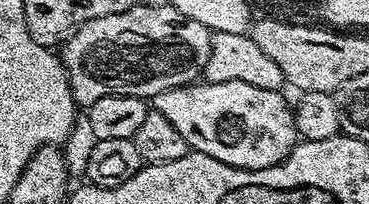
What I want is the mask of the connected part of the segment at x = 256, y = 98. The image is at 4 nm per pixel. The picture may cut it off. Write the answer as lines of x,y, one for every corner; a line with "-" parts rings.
194,82
159,93
152,97
151,104
163,114
163,118
167,118
167,122
171,122
171,126
175,126
175,130
179,130
179,134
183,134
192,151
207,154
233,168
273,169
289,157
299,140
290,101
285,101
283,97
281,92
259,90
259,86
247,86
247,82

